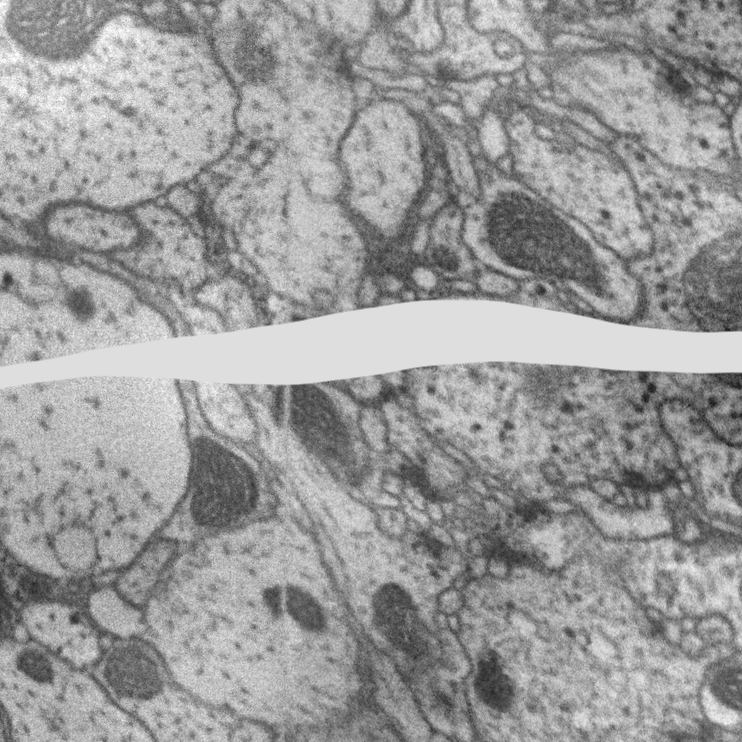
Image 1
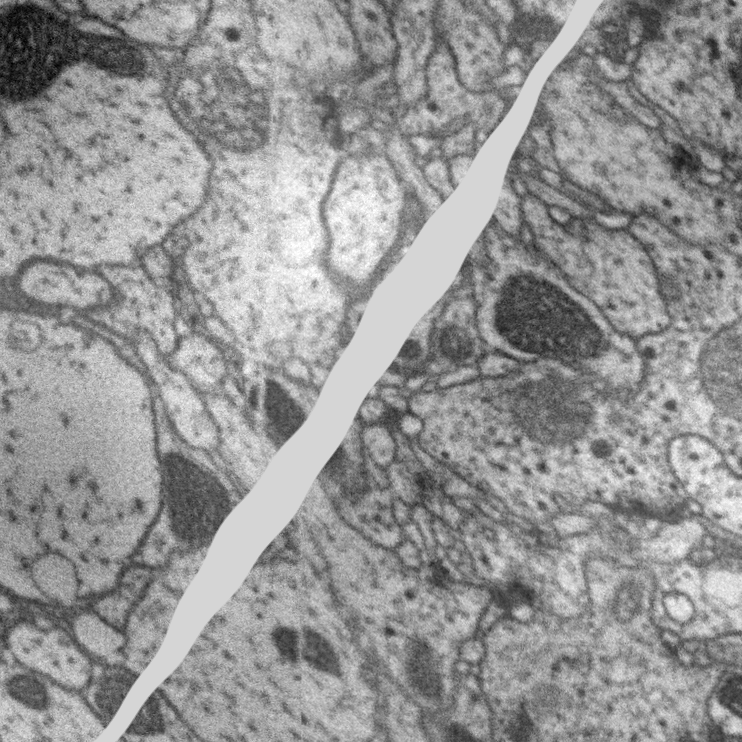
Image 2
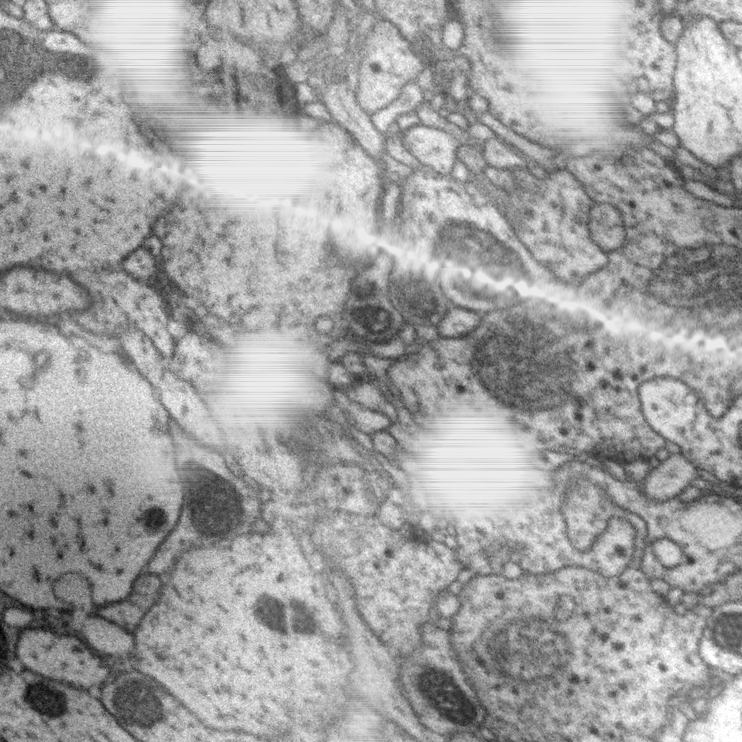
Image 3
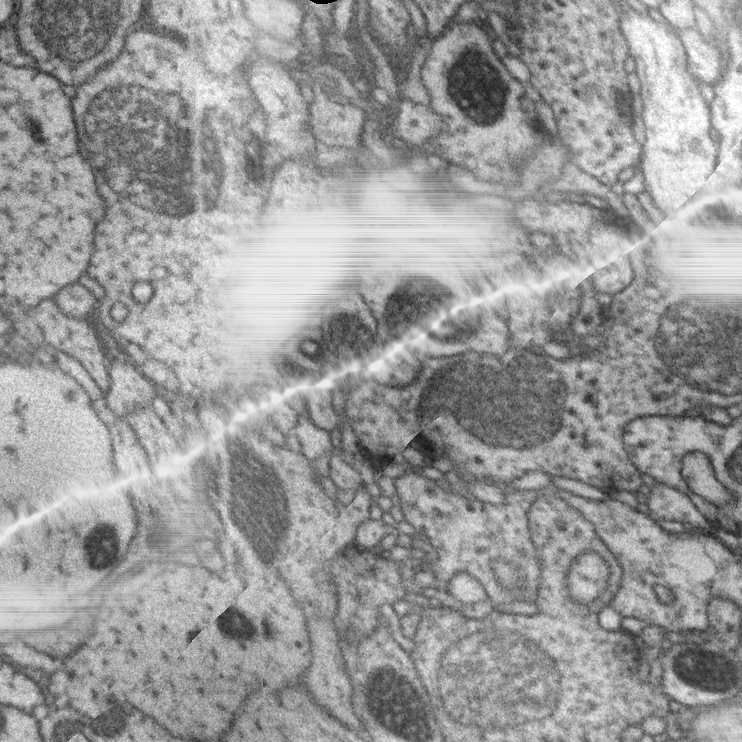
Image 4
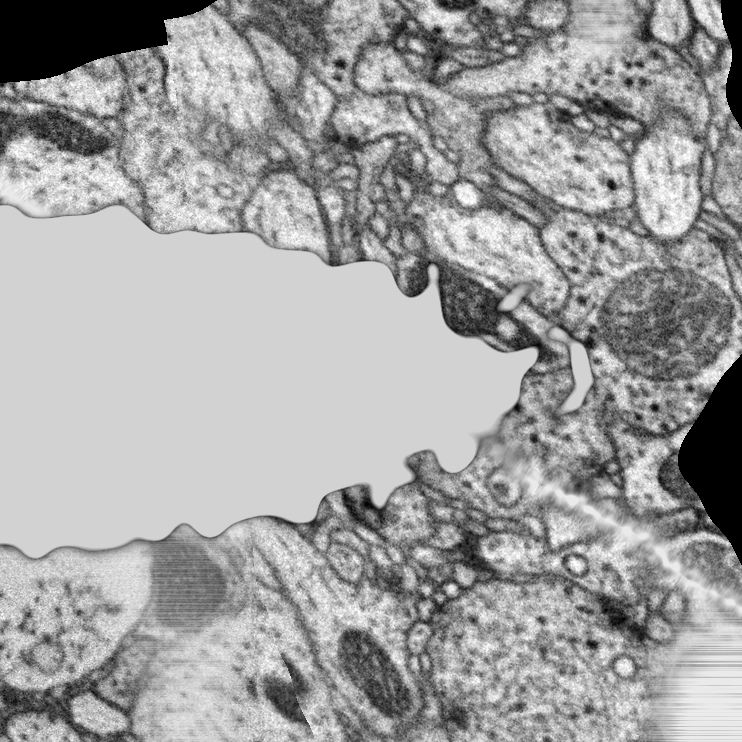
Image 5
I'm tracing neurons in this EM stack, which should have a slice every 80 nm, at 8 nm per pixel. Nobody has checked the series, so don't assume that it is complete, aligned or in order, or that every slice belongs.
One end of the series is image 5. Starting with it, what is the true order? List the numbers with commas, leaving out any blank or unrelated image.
5, 1, 2, 3, 4

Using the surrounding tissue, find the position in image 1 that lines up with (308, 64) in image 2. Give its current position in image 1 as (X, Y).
(322, 3)

